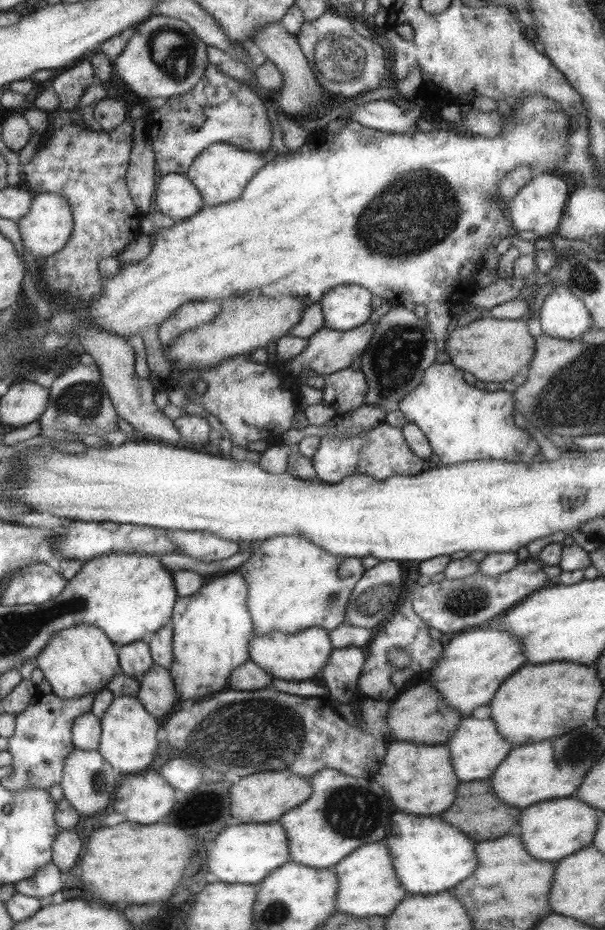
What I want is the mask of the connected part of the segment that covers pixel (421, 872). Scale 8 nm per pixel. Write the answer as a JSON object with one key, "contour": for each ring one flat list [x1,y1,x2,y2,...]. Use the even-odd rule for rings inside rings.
{"contour":[[393,810,382,841,388,846,395,874,407,894,449,891,449,888,471,876,477,866,475,842,471,842,462,830,448,825,440,816]]}

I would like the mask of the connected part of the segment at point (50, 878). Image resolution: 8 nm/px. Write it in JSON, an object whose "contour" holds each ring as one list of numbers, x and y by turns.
{"contour":[[50,860,33,876,15,882,13,884,14,892,33,898,43,898,43,896,49,896,49,894,61,890,61,878,63,875,60,870]]}

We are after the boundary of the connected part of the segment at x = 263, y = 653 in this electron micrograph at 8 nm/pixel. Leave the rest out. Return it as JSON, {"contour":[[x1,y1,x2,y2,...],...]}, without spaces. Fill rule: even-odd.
{"contour":[[309,626,309,629,297,634,283,634,283,632,269,632,263,636,254,635,247,645,249,660,261,670,270,674,272,678,297,681,309,680,317,674,326,663,330,645,329,634,325,629]]}

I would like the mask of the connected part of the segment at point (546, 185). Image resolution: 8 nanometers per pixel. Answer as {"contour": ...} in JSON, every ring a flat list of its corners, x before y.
{"contour":[[535,173,532,179,504,205,504,215,510,221,514,232,532,231,539,238,546,238,555,232,559,225,569,195,569,189,561,173]]}

